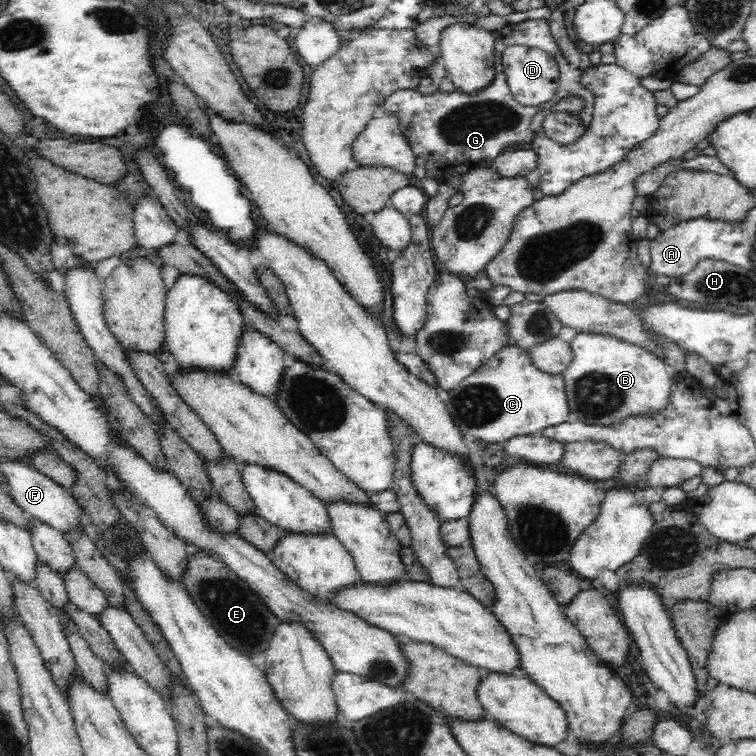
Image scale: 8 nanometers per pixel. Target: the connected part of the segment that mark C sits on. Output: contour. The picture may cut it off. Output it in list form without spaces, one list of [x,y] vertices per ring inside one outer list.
[[[518,345],[502,348],[476,372],[462,380],[456,388],[450,389],[445,405],[462,435],[470,434],[477,440],[486,440],[486,442],[500,442],[522,434],[524,436],[540,434],[545,428],[566,422],[570,416],[563,373],[544,372],[538,368],[538,365],[532,363],[528,349]]]

